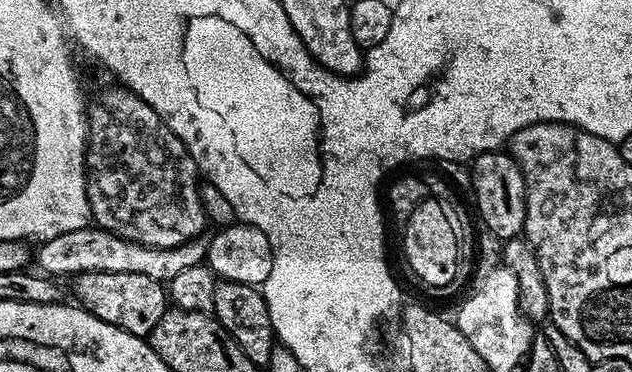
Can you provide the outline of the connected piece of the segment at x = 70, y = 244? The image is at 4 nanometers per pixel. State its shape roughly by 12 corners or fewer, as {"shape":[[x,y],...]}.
{"shape":[[95,224],[39,243],[45,275],[130,272],[167,284],[208,257],[193,238],[159,250]]}

